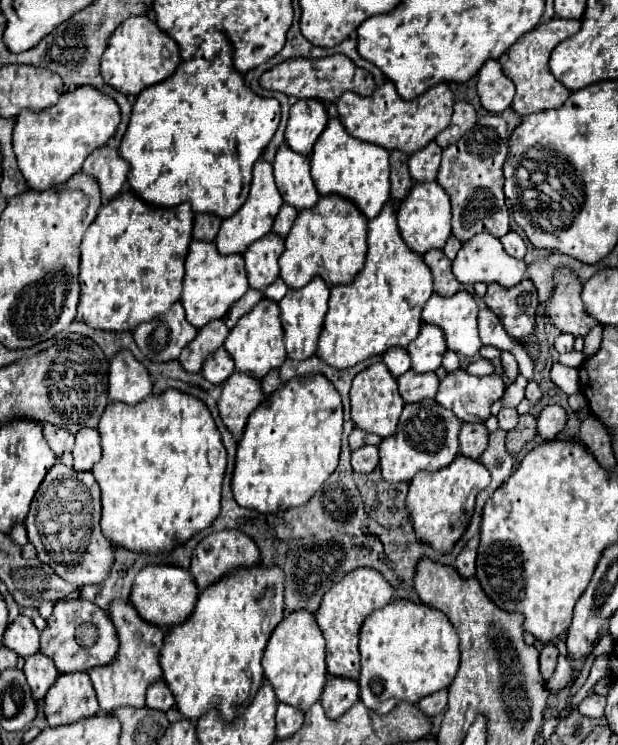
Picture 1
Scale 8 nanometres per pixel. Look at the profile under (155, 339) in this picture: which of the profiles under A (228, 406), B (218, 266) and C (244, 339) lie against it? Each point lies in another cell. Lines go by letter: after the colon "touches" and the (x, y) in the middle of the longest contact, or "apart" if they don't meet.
A: apart
B: touches (185, 317)
C: apart

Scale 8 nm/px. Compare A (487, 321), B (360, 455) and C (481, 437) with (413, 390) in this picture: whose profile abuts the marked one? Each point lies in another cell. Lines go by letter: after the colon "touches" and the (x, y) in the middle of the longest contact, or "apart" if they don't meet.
A: apart
B: apart
C: apart

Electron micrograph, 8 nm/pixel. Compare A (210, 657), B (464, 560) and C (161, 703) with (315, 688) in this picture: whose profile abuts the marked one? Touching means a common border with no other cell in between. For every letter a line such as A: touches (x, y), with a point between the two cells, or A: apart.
A: touches (265, 646)
B: apart
C: apart

